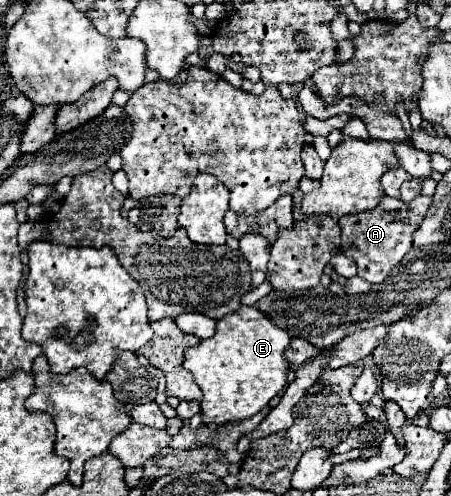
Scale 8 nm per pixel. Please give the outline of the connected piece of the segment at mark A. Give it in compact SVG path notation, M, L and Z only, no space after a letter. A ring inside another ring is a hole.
M381 196L381 202L361 214L351 214L351 216L341 216L339 226L341 226L341 250L345 256L353 258L357 262L357 276L367 280L369 284L379 284L387 278L387 274L403 260L403 256L411 250L413 246L413 232L421 226L425 212L431 206L429 196L419 196L413 198L411 202L403 204L401 200L393 200L389 196Z

